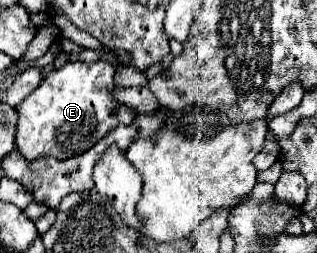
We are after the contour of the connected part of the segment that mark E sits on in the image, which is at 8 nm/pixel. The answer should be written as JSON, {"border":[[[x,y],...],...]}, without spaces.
{"border":[[[69,61],[59,69],[53,69],[47,73],[43,83],[17,107],[17,151],[25,159],[37,159],[37,157],[57,157],[57,159],[69,159],[75,155],[81,155],[83,151],[91,149],[99,139],[103,139],[111,129],[117,125],[129,125],[135,119],[135,111],[127,105],[119,103],[113,97],[113,89],[117,87],[115,77],[117,67],[109,61],[95,61],[95,63],[83,63],[83,61]]]}

